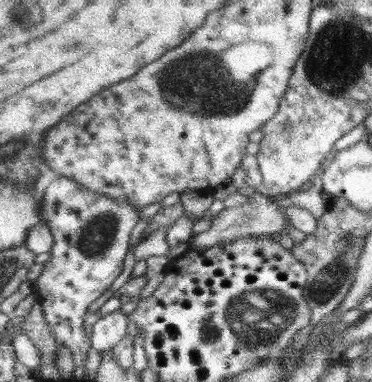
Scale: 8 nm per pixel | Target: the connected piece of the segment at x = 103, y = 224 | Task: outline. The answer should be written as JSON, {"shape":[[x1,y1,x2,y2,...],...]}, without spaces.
{"shape":[[64,176,52,180,40,205,40,218,52,233,54,246,33,288,57,346,68,347,75,366,84,365,86,352,91,347,82,327,84,316,88,306,102,296,122,272,132,228,141,220,140,210,126,200,94,194,86,186]]}

